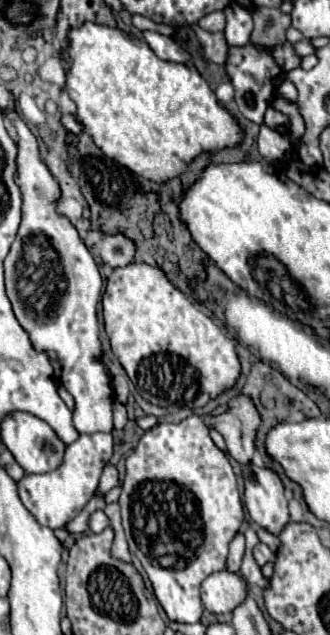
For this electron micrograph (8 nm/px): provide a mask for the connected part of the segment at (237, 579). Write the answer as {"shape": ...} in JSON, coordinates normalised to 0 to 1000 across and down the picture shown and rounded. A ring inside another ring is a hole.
{"shape":[[[661,899],[624,909],[612,918],[612,950],[642,965],[697,965],[709,962],[752,937],[752,918],[727,902]]]}

